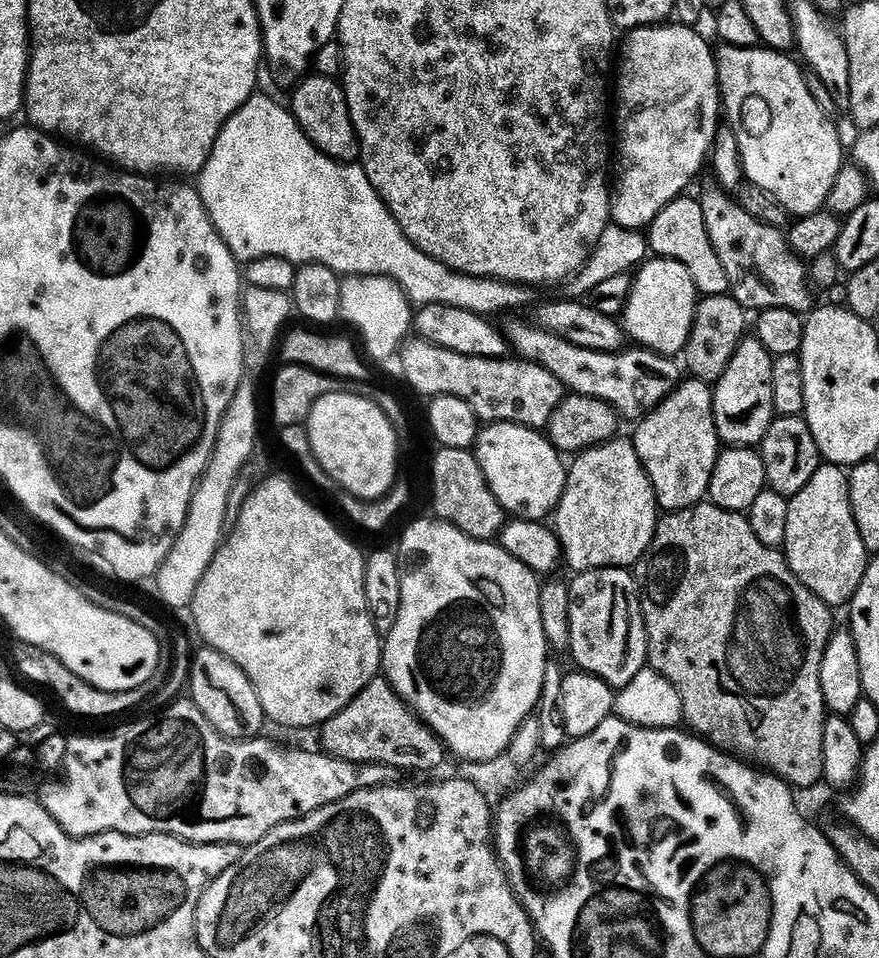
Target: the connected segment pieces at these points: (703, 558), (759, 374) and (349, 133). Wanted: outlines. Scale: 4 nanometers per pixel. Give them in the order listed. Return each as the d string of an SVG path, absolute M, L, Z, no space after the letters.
M701 502L694 508L681 512L667 513L656 526L656 537L646 556L644 580L642 576L642 607L644 625L648 631L648 662L651 671L662 674L680 692L684 707L683 723L695 735L705 739L714 748L726 752L749 766L762 770L762 754L756 764L756 712L762 712L762 680L778 678L804 678L804 676L822 676L822 660L834 631L832 625L833 609L817 598L790 570L787 558L779 548L766 546L754 534L747 515L742 512L722 510L711 502Z
M746 338L740 345L726 374L715 381L712 397L714 414L721 441L734 448L750 448L764 441L776 419L774 406L774 366L776 361L766 346L755 338Z
M327 74L311 76L304 78L309 80L302 81L292 96L292 104L290 103L292 115L300 123L300 129L312 139L312 143L331 160L359 161L360 139L356 137L356 127L348 109L343 83Z

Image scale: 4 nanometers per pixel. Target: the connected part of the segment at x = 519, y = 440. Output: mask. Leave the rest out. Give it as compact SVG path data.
M489 423L481 431L474 451L490 490L494 490L505 513L522 520L541 522L555 513L568 484L569 469L565 457L556 451L543 431L523 428L521 424Z

